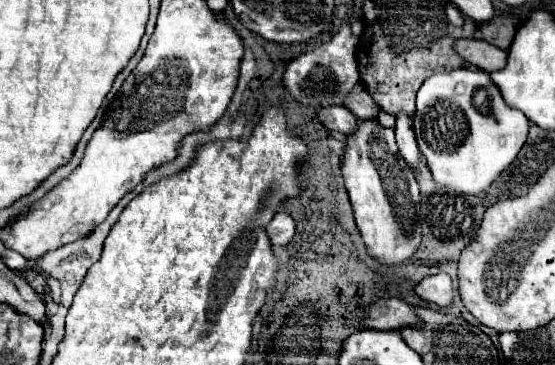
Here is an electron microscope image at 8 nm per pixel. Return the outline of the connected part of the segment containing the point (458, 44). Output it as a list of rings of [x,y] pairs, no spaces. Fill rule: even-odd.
[[[468,38],[468,40],[456,40],[454,42],[454,52],[462,56],[464,62],[484,70],[484,72],[496,72],[506,66],[506,52],[488,44],[486,40],[478,38]]]

